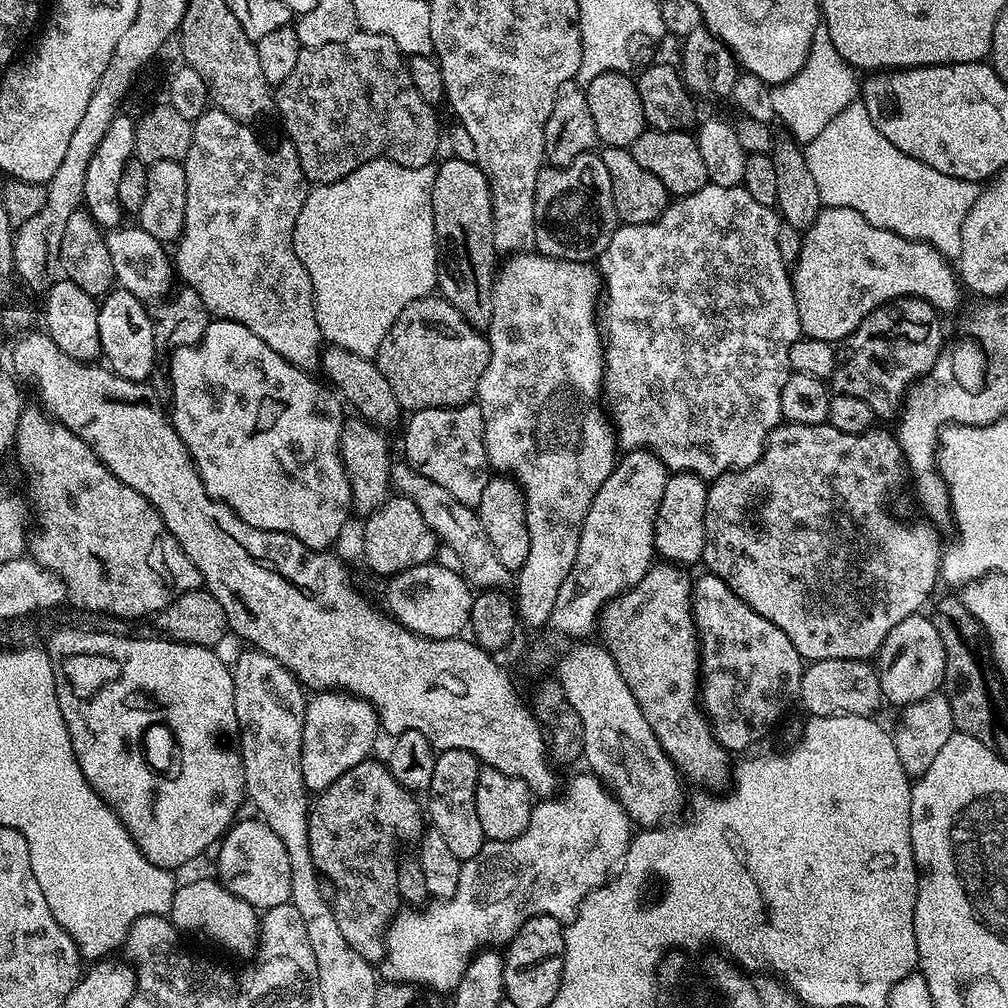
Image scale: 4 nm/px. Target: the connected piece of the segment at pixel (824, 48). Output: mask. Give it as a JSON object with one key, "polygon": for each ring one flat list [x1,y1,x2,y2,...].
{"polygon":[[820,23,816,27,811,50,802,70,784,84,775,85,771,89,775,117,788,126,792,132,791,137,796,142,807,144,816,138,841,110,857,101,860,84,853,75,853,69,835,49,827,24]]}

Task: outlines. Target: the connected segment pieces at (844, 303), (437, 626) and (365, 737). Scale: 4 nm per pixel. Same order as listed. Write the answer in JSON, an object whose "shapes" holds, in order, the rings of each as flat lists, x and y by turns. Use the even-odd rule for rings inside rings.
{"shapes":[[[824,206,820,210,820,213,817,214,816,221,802,232,801,253,798,254,796,265,790,272,792,293,796,299,796,309,798,310,798,318,800,319,801,333,810,339,843,342,874,309,883,304,889,304,892,300,900,300,903,296,919,296,920,299,931,304,941,314,952,312,960,304,962,284,958,279,957,273,954,271,953,265,951,268,948,264,951,263,949,263,938,249,930,247,929,244,923,244,921,240,907,240,905,236,899,236,885,228,875,228,870,222,866,222,866,218,862,218,862,214,858,214,849,208,830,208]],[[437,562,419,564,405,572,398,572,387,581,384,604,387,615,405,628,430,640,450,640,461,635,472,619,473,589,459,571,451,572]],[[320,690,307,701,302,730,302,778,309,793,323,793,342,774,373,755,376,735,381,735,380,717,366,700,343,690]]]}

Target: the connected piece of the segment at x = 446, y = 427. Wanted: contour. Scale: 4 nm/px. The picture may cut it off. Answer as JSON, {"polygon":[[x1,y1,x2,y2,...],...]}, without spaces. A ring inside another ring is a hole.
{"polygon":[[471,403,458,408,427,408,411,413,407,420,403,425,406,463,418,474,430,478,430,482,438,482,442,490,450,490,463,504,479,505,482,490,486,490,490,479,488,455,484,449,484,419,479,407]]}

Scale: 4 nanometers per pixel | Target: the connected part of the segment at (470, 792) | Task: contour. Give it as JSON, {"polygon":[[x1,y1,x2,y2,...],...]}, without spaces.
{"polygon":[[446,750,440,752,434,766,434,778,430,778,430,786,426,793,426,816,431,827,442,834,446,846,460,861,474,858,478,850,486,842,482,822,478,822,478,806,476,805,476,787,478,774,482,767,476,755,467,750]]}

